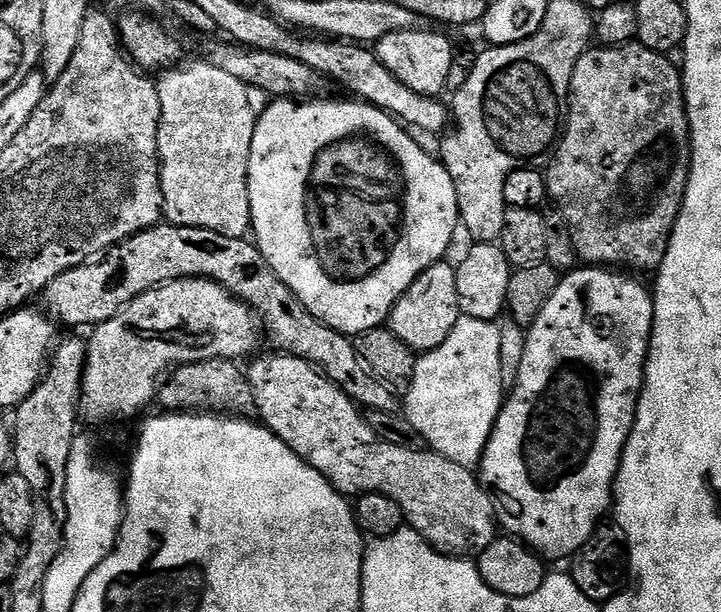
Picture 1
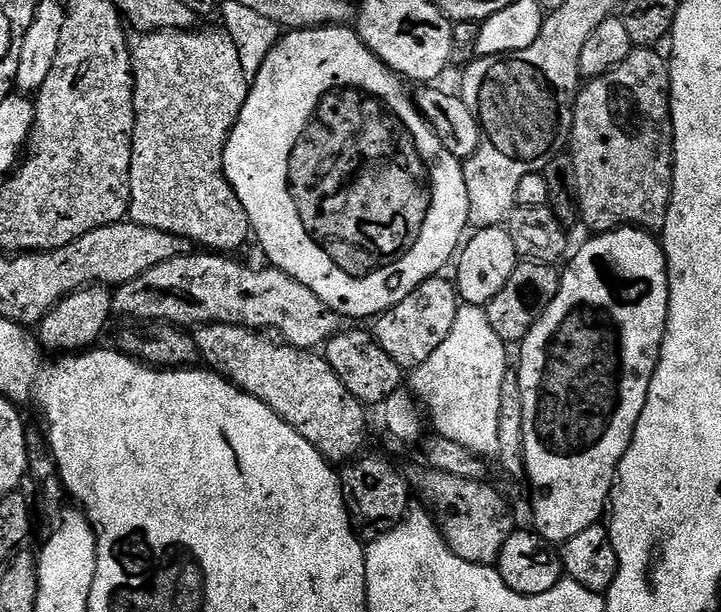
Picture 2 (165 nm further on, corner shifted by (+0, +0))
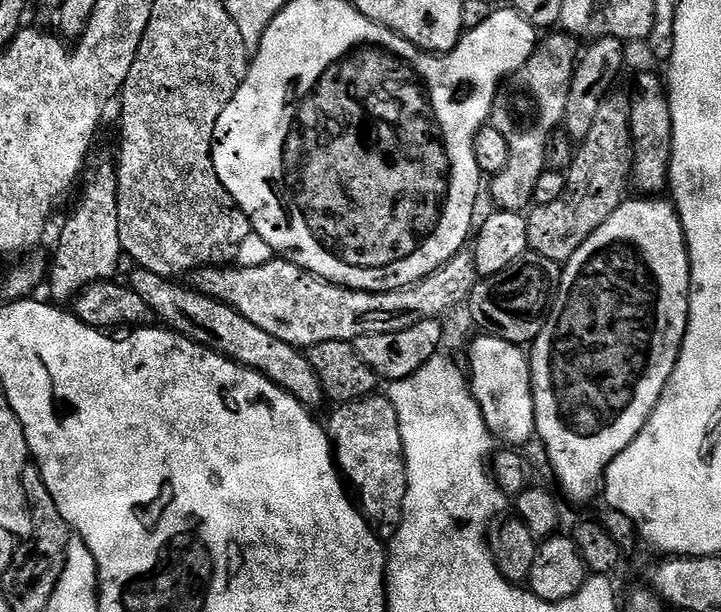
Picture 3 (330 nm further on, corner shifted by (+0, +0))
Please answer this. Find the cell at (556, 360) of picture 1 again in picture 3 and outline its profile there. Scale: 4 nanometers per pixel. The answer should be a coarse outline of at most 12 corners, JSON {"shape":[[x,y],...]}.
{"shape":[[625,199],[530,348],[576,504],[638,438],[688,329],[675,207]]}

